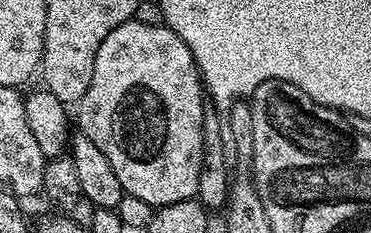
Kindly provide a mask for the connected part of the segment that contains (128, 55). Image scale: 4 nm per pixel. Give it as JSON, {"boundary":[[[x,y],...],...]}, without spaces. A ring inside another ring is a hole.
{"boundary":[[[132,19],[121,23],[115,30],[110,31],[104,42],[101,43],[93,62],[93,75],[89,82],[89,89],[77,103],[77,109],[79,109],[77,129],[89,139],[93,139],[93,144],[105,154],[105,159],[109,159],[109,167],[113,167],[117,179],[121,179],[121,187],[126,196],[141,199],[153,207],[168,205],[169,203],[181,203],[192,200],[199,191],[197,179],[201,175],[201,155],[203,154],[203,114],[205,112],[203,101],[205,105],[205,86],[187,44],[166,23],[159,26],[146,26],[145,23]]]}

